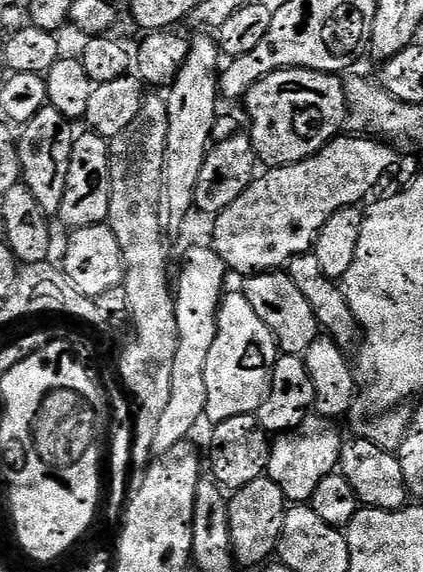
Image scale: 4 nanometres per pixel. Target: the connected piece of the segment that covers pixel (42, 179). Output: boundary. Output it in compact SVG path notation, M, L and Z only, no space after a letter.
M50 105L41 109L33 121L29 121L17 135L19 144L19 164L23 170L21 176L22 186L37 197L37 203L41 205L43 212L48 217L58 216L61 203L65 198L66 177L68 176L70 154L73 151L73 143L77 136L73 128L72 120L66 119L57 109Z

